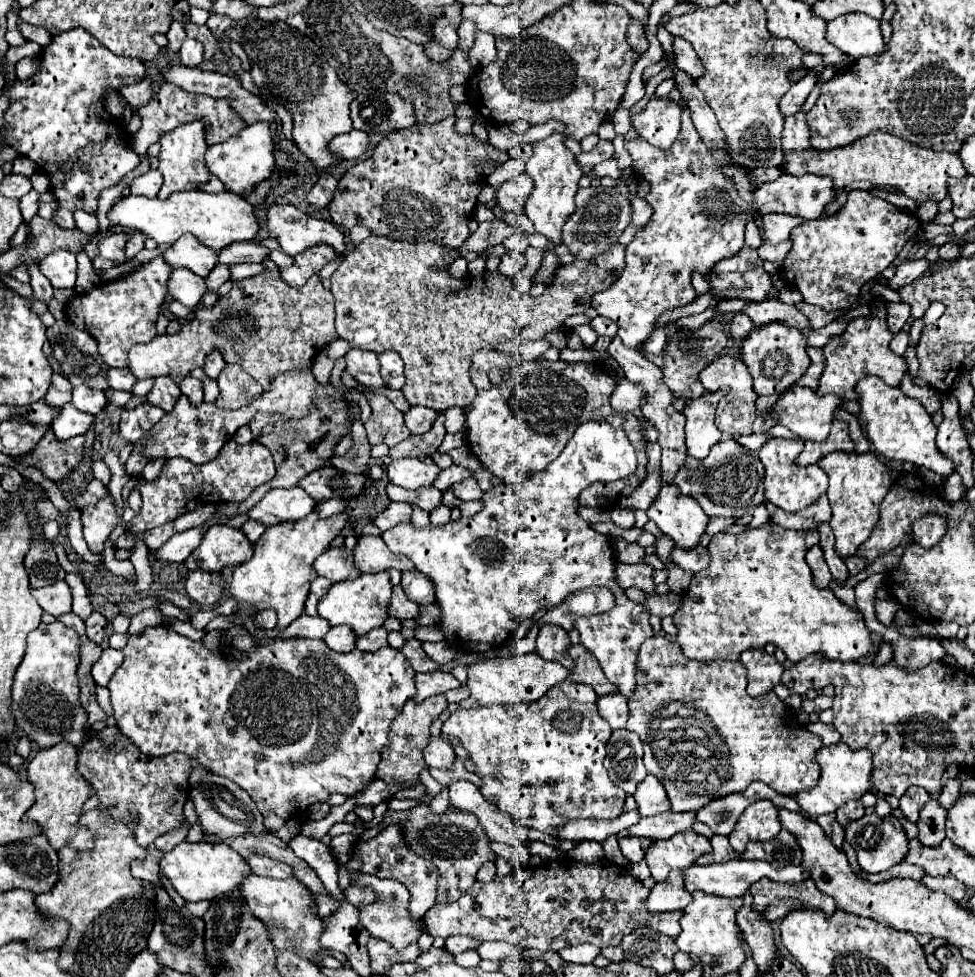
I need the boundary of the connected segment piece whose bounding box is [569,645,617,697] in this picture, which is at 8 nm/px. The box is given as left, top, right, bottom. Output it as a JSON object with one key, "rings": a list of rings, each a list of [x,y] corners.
{"rings":[[[571,645],[569,647],[569,655],[573,655],[575,661],[575,669],[571,673],[571,681],[575,683],[587,683],[593,687],[593,691],[601,697],[601,695],[609,695],[615,693],[615,685],[607,681],[607,677],[603,675],[597,659],[583,647],[583,645]]]}

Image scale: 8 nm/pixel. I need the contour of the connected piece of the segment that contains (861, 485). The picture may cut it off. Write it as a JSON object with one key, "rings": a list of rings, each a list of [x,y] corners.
{"rings":[[[831,453],[817,463],[829,477],[827,497],[833,509],[831,529],[835,535],[835,551],[839,557],[851,557],[857,553],[859,545],[865,543],[879,521],[879,505],[891,487],[891,473],[885,463],[881,463],[873,453]]]}

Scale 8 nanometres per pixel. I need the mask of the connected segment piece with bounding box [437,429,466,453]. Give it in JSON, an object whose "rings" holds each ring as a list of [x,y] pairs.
{"rings":[[[463,429],[462,431],[455,434],[447,433],[437,451],[441,453],[449,453],[453,448],[458,448],[465,444],[466,444],[466,429]]]}

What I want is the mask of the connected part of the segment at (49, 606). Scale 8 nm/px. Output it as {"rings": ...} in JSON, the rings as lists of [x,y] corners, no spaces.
{"rings":[[[65,581],[53,583],[49,587],[41,587],[41,589],[31,589],[31,593],[39,601],[41,609],[45,613],[51,613],[53,617],[59,617],[71,611],[71,589]]]}

